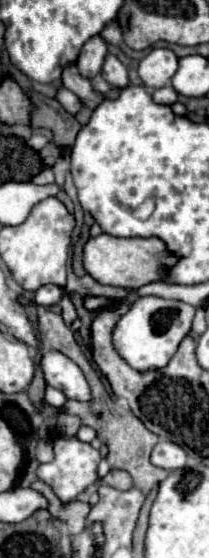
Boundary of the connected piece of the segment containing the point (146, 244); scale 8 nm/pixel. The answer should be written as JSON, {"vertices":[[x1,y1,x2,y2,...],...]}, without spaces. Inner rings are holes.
{"vertices":[[100,234,90,238,84,244,82,264,84,270,100,284,120,286,120,288,140,288,148,282,160,280,166,268,172,268,176,262,164,248,164,242,158,238,116,238,110,234]]}

